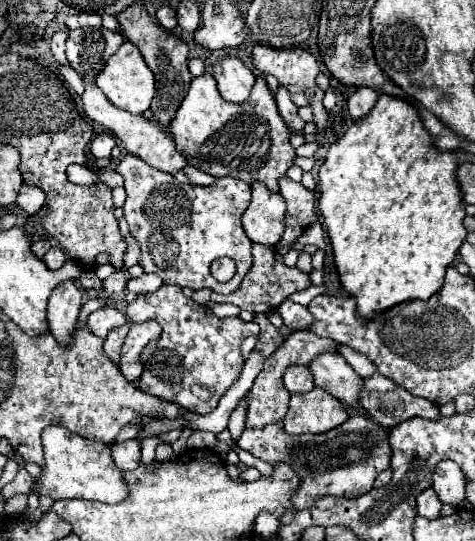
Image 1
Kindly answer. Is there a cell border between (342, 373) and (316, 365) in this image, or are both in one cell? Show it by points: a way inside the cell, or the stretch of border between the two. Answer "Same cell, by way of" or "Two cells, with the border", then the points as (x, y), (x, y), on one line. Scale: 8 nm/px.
Same cell, by way of (331, 377)

